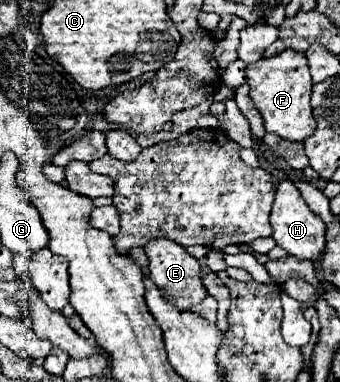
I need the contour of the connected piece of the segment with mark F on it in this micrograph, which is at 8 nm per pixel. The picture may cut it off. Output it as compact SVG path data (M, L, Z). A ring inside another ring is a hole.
M284 50L278 56L262 58L246 68L250 98L254 100L256 108L264 118L266 132L278 134L292 142L302 142L316 130L316 120L310 108L310 92L312 92L312 78L308 72L306 56L294 50Z

